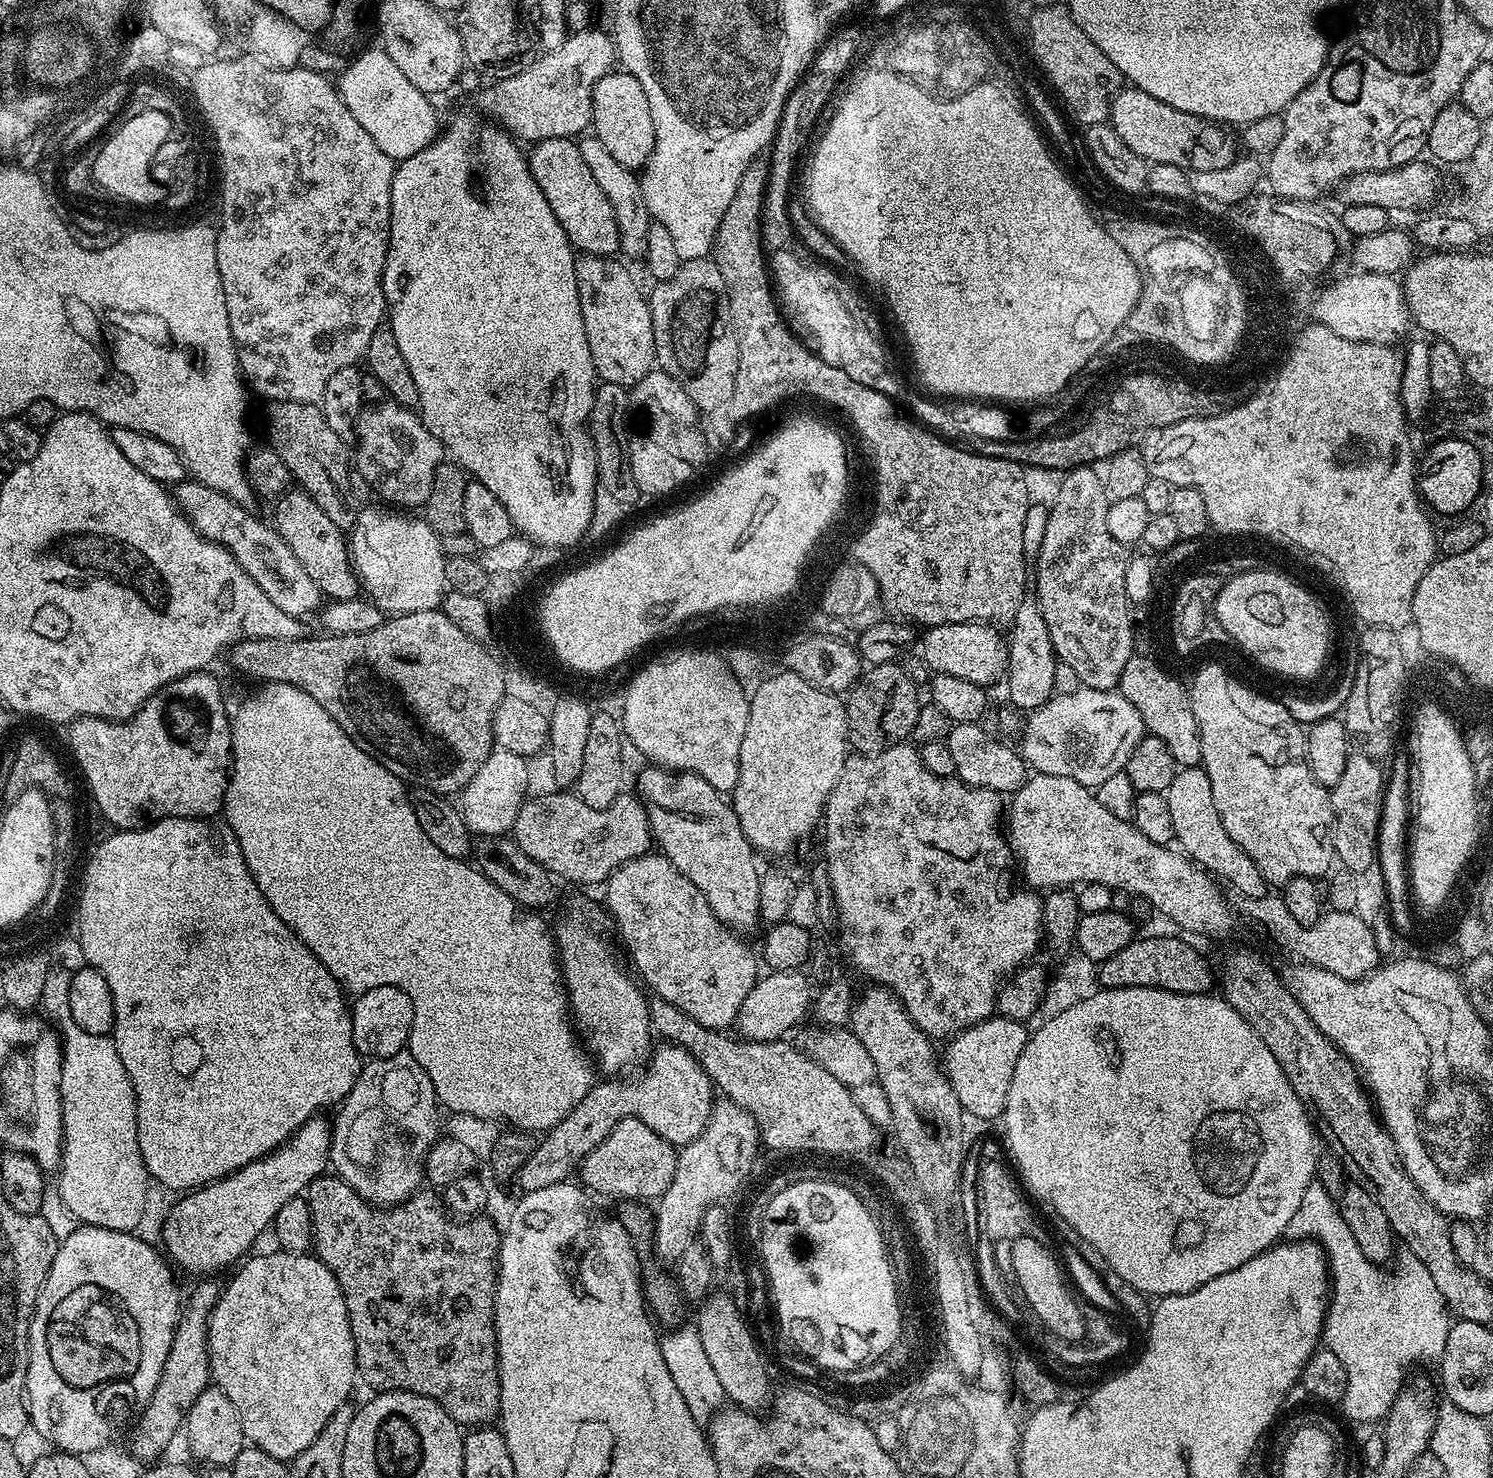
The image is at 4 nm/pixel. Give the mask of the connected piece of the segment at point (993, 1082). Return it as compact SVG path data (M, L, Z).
M993 1014L988 1019L983 1020L981 1024L973 1024L971 1028L965 1028L963 1032L957 1032L955 1036L947 1041L948 1049L942 1052L942 1067L948 1075L950 1086L954 1090L954 1094L958 1094L958 1102L963 1106L965 1113L969 1117L976 1116L982 1121L992 1122L996 1116L999 1117L1003 1113L1006 1106L1006 1094L1010 1090L1010 1078L1014 1078L1014 1066L1018 1066L1018 1058L1022 1058L1022 1050L1028 1045L1030 1035L1029 1029L1024 1029L1025 1025L1019 1020L1009 1020L1007 1016Z

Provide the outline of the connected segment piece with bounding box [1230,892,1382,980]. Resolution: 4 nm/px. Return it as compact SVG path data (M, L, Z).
M1241 892L1231 897L1230 903L1235 915L1240 916L1248 924L1269 932L1276 939L1280 948L1285 948L1297 961L1313 964L1322 970L1330 970L1330 974L1338 974L1338 978L1360 980L1369 976L1381 963L1382 953L1378 950L1371 926L1356 912L1325 911L1310 926L1301 926L1294 922L1294 914L1286 910L1283 895L1269 894L1262 898L1250 898Z

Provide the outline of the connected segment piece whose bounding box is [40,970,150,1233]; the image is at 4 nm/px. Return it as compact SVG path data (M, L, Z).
M52 970L42 986L41 1009L55 1024L61 1038L60 1105L64 1107L64 1146L58 1173L60 1172L60 1200L81 1225L89 1224L119 1232L137 1231L144 1207L148 1204L150 1177L142 1162L142 1150L138 1150L136 1129L136 1095L133 1084L118 1054L116 1041L111 1035L89 1034L82 1030L70 1013L70 981L64 970Z

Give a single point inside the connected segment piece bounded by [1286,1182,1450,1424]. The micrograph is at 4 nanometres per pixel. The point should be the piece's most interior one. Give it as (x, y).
(1379, 1323)

